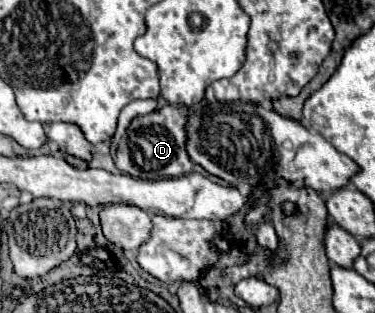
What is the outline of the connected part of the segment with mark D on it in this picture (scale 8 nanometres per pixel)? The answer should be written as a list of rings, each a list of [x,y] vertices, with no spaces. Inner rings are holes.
[[[161,106],[151,114],[135,116],[127,128],[127,140],[119,146],[119,158],[115,158],[115,166],[141,180],[159,180],[171,176],[183,176],[193,170],[193,162],[185,150],[185,118],[181,106]]]

